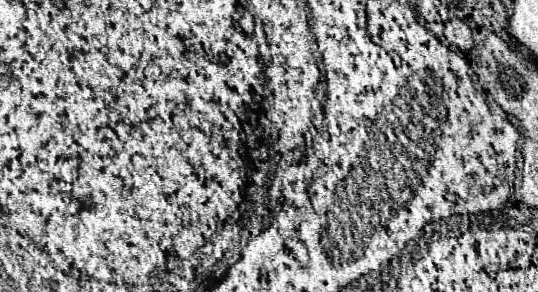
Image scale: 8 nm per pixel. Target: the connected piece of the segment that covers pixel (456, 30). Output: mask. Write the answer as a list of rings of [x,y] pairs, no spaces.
[[[453,18],[453,20],[443,28],[443,36],[445,36],[445,40],[447,40],[451,46],[459,48],[461,52],[469,52],[469,50],[473,50],[473,46],[475,46],[473,34],[471,34],[469,26],[463,24],[459,18]]]

